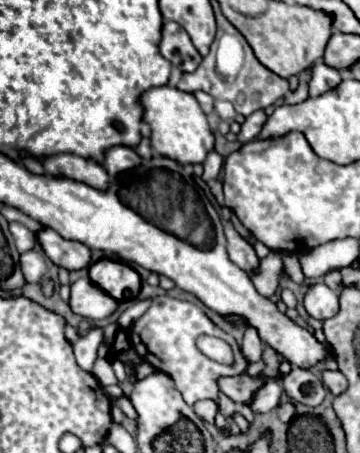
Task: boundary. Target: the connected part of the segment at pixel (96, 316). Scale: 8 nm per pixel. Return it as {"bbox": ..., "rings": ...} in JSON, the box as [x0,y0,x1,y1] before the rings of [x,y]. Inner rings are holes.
{"bbox":[70,278,118,320],"rings":[[[80,278],[72,284],[70,306],[76,314],[90,320],[104,320],[118,310],[118,302],[88,278]]]}

